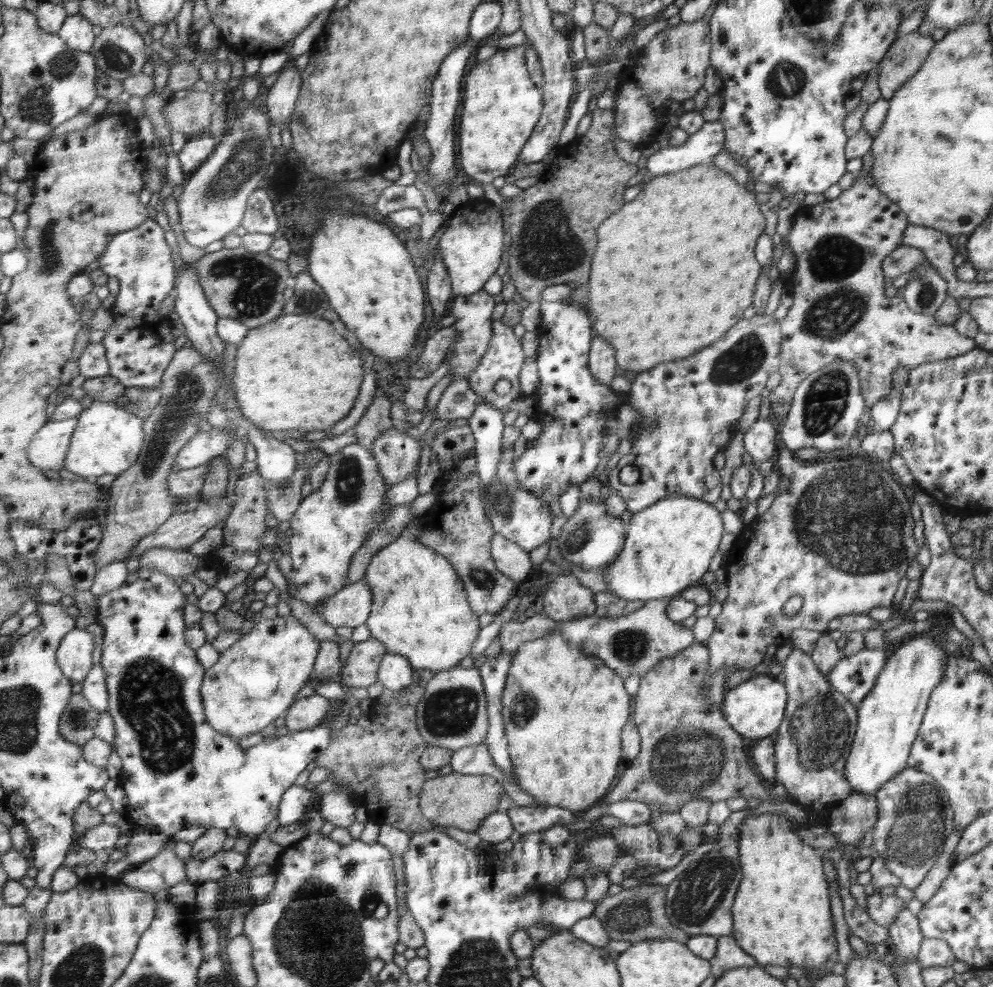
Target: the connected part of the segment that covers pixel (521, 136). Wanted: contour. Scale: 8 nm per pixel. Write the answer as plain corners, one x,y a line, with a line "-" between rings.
524,46
499,49
485,61
475,62
466,76
466,98
462,104
462,122
460,122
460,164
470,177
466,186
469,198
478,199
485,196
484,186
491,184
494,178
508,175
510,166
514,166
522,146
532,136
542,110
542,90
528,76
525,63

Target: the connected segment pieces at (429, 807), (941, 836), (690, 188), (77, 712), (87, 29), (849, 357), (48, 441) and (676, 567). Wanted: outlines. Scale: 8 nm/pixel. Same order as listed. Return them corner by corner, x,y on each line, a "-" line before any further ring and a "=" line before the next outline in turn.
450,773
426,781
426,794
422,794
422,810
426,810
426,818
436,825
452,826
460,830
474,832
482,826
489,814
500,808
501,798
506,792
496,778
486,774
=
906,768
882,785
875,794
877,821
873,826
874,855
884,859
885,866
902,885
914,891
938,862
946,837
953,831
953,810
943,786
930,774
=
697,164
653,177
634,200
622,205
597,229
598,254
593,254
594,274
588,282
589,312
594,316
594,330
618,350
618,366
644,373
662,362
690,357
720,340
740,320
752,304
762,267
754,260
756,240
766,228
764,213
758,208
761,205
754,193
740,186
729,173
714,164
=
82,693
73,694
68,709
61,720
61,733
72,742
84,746
96,738
96,726
102,718
102,712
=
80,12
69,17
59,34
70,47
86,53
91,53
97,42
94,23
=
870,175
865,177
857,177
856,181
849,190
844,190
837,198
826,200
817,206
811,208
808,216
798,216
792,222
792,227
785,240
792,248
794,256
796,256
794,276
792,276
792,291
790,294
793,298
793,304
787,315
781,321
782,342
780,347
780,366
778,373
781,376
781,382
778,387
770,394
768,400
771,402
771,411
776,414
776,420
781,424
789,417
789,411
792,409
793,398
798,388
809,374
816,373
817,370
824,368
836,361
852,361
857,367
861,375
862,395
865,396
866,406
875,406
879,401
886,398
890,392
894,391
894,374
898,374
898,370
902,370
902,366
909,368
909,371
918,365
924,365
925,362
941,361
958,355
968,353
969,350
977,348
977,342
973,338
957,333
957,329
953,325
947,325
938,321
932,315
918,314
908,308
906,301
900,296
890,298
891,278
886,278
882,262
890,253
896,251
904,241
905,230
909,226
908,215
886,195
883,195
880,188
874,182
875,178
=
79,418
48,422
29,447
30,462
42,472
52,470
59,473
66,469
71,442
78,426
=
674,495
655,502
648,509
633,513
626,531
628,537
621,550
621,556
605,570
607,588
614,590
613,593
620,598
646,602
666,596
678,596
678,592
686,590
688,586
694,586
706,574
722,538
722,520
720,512
712,503
697,497

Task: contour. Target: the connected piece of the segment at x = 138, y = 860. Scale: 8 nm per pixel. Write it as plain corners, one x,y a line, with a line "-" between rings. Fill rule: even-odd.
136,832
132,834
132,839
128,844
124,852
127,853
124,861
129,861
133,867
142,866
144,863
148,863
153,858
161,855
161,852
164,852
167,846
170,844
175,844
176,840
170,835
164,833
150,833
150,832

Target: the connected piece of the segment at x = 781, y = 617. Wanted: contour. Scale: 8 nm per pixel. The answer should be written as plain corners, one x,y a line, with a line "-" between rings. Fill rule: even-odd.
782,445
779,447
776,458
778,460
777,468
780,468
778,472
781,473
782,477
787,476
789,478
789,487
785,493
776,495
768,510
762,515
757,515
750,524
743,527
726,554
727,557
721,572
721,579
727,583
728,596
721,603
722,610
720,614
714,617
715,627
713,633
707,638
711,668
709,669
708,677
705,678
706,690
702,691
709,690
712,676
722,668
734,668
736,666
738,671
741,669
753,670
763,662
766,648
768,648
769,644
778,646
788,643
791,640
792,632
798,630
798,628
823,632
828,629
827,626
833,618
841,617
845,614
868,614
872,608
878,608
878,606
890,607
892,600
894,600
894,594
896,594
896,588
898,588
900,580
904,578
904,574
906,574
906,570
910,566
910,560
916,558
916,554
918,554
918,546
916,546
916,540
914,540
914,520
910,516
910,502
908,502
906,494
902,492
902,488
892,480
890,472
880,468
880,464
870,464
870,462
866,462
862,458
846,458
845,460
836,460
836,462
834,460
832,462
821,461
818,464
804,466
804,460
798,460
-
796,595
802,596
802,607
794,616
786,615
782,608
792,596

